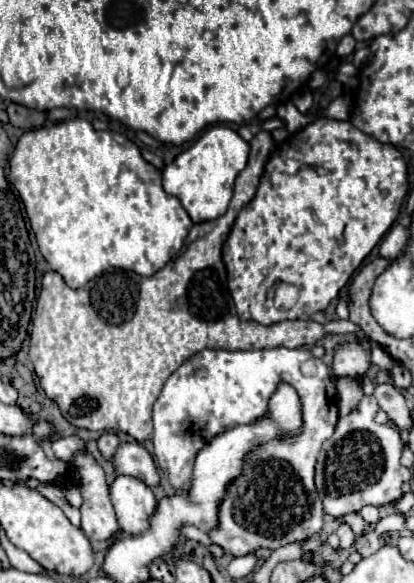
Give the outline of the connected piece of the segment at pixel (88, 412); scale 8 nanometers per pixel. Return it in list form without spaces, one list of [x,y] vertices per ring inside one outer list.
[[[259,132],[251,142],[247,168],[235,180],[235,192],[227,212],[215,220],[195,224],[185,240],[185,248],[177,254],[165,268],[155,272],[149,278],[143,278],[135,272],[111,270],[91,280],[85,288],[73,290],[69,288],[57,272],[47,272],[41,282],[41,292],[37,298],[33,330],[29,340],[29,358],[35,366],[35,374],[39,378],[45,394],[59,406],[63,418],[77,428],[105,432],[125,432],[133,436],[137,442],[149,440],[153,434],[151,424],[151,408],[159,398],[159,392],[165,380],[193,354],[205,348],[225,348],[225,350],[255,350],[255,348],[299,348],[313,346],[321,336],[326,334],[353,334],[357,340],[365,340],[365,332],[349,322],[336,319],[321,325],[313,320],[285,320],[271,326],[263,326],[257,322],[241,322],[231,306],[229,290],[227,290],[227,274],[225,264],[221,260],[223,242],[233,226],[237,212],[255,196],[265,164],[275,150],[277,142],[269,132]]]

